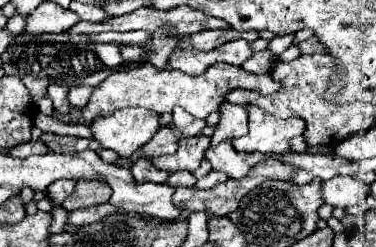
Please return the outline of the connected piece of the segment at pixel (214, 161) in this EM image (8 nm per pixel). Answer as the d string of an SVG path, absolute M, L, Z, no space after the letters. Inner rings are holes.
M225 139L223 143L209 147L205 151L205 159L211 163L211 167L215 171L223 171L227 177L239 179L243 175L247 175L247 171L267 159L267 155L259 155L259 153L237 153L231 145L231 139Z

